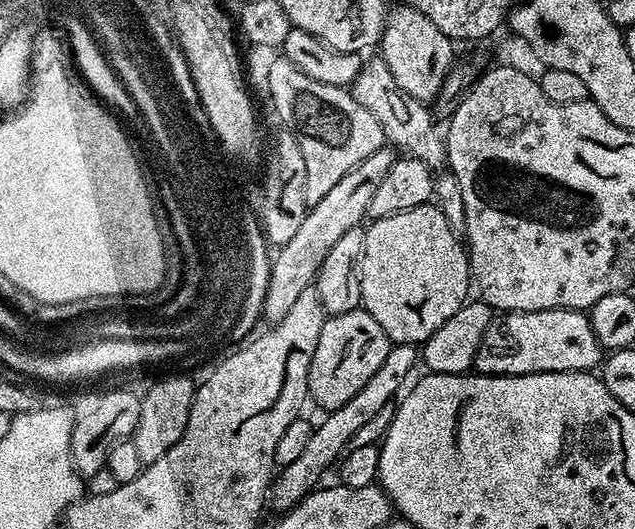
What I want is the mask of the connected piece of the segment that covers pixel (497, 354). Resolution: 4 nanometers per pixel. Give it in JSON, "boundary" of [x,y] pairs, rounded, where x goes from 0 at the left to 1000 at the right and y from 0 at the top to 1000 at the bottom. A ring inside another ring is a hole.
{"boundary":[[[806,586],[775,599],[770,620],[764,620],[764,635],[757,639],[757,658],[751,658],[746,698],[775,711],[910,699],[931,703],[945,684],[946,656],[929,599],[920,588]]]}

